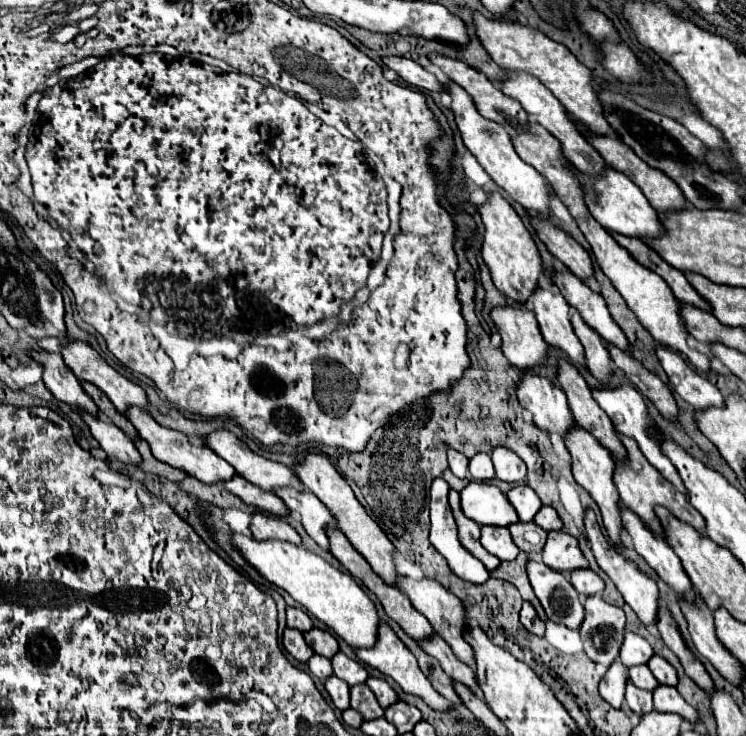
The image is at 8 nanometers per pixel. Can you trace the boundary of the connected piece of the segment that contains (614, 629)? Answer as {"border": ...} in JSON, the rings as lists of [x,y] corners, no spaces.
{"border":[[[589,596],[583,606],[585,618],[581,622],[579,636],[583,640],[585,654],[593,662],[609,666],[623,642],[625,612],[607,604],[599,596]]]}

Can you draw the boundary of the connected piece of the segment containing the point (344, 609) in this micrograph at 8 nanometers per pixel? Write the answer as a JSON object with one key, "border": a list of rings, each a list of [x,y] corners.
{"border":[[[233,534],[233,544],[271,584],[287,590],[299,604],[307,608],[309,614],[327,622],[329,628],[337,632],[351,648],[371,648],[377,642],[381,618],[377,614],[375,602],[361,590],[351,574],[341,572],[327,564],[321,556],[309,552],[303,546],[295,546],[281,540],[253,540],[243,534]]]}

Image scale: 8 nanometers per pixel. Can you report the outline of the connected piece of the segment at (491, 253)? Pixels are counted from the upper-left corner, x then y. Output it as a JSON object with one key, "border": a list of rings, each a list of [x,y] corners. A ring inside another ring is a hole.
{"border":[[[497,192],[491,196],[487,204],[479,206],[479,214],[485,222],[481,256],[491,270],[493,284],[505,298],[513,298],[517,304],[523,304],[533,294],[533,290],[537,290],[539,278],[543,276],[543,260],[533,240],[533,234],[525,228],[515,208]]]}

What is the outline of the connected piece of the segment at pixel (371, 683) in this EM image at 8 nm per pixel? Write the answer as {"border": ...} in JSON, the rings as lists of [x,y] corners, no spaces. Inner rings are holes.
{"border":[[[369,676],[365,684],[373,690],[373,694],[377,696],[377,700],[379,700],[379,704],[381,704],[383,708],[387,708],[387,706],[391,706],[393,702],[399,700],[397,694],[395,694],[395,690],[393,690],[383,678],[373,678],[373,676]]]}

